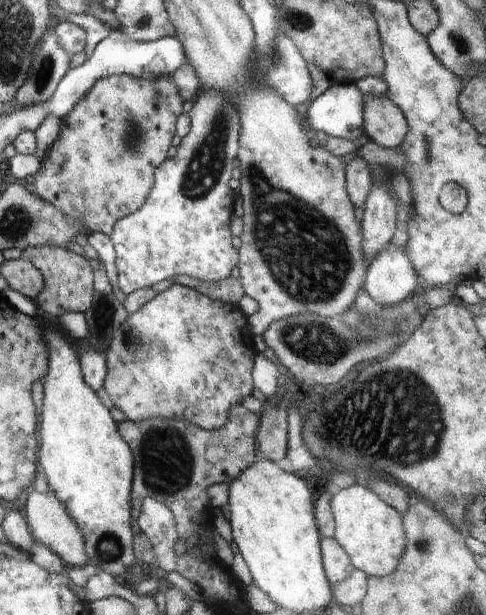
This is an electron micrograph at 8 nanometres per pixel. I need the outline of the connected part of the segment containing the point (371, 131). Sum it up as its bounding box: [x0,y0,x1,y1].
[363,95,408,147]

